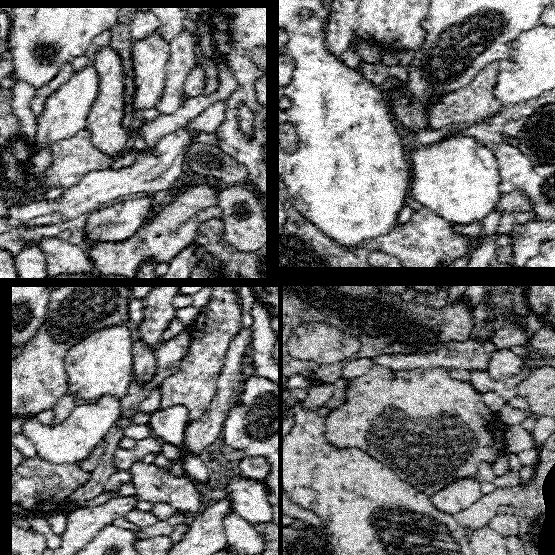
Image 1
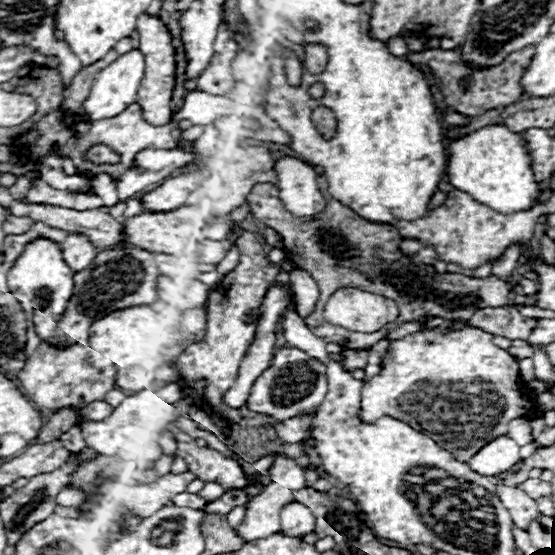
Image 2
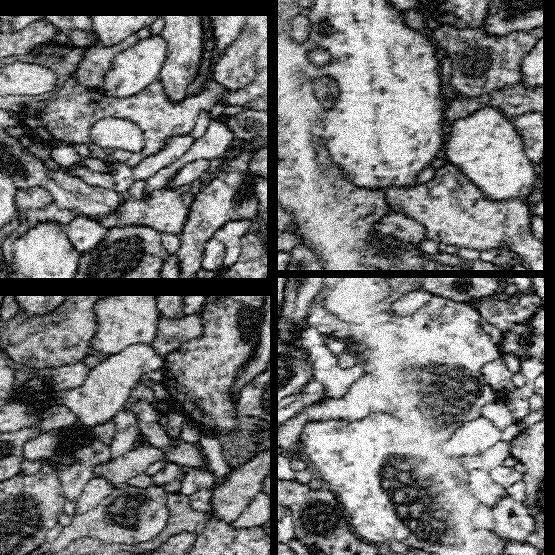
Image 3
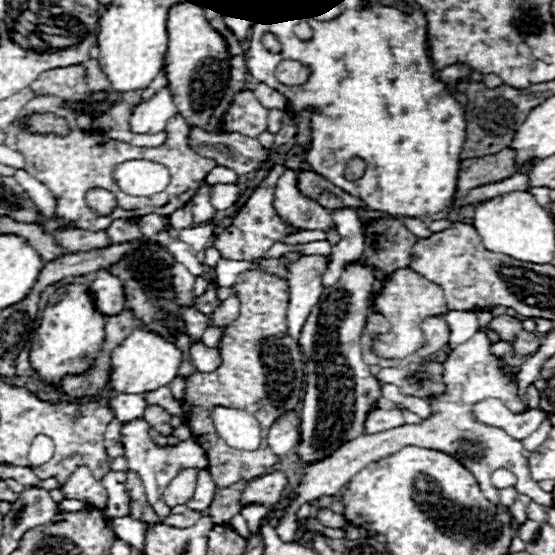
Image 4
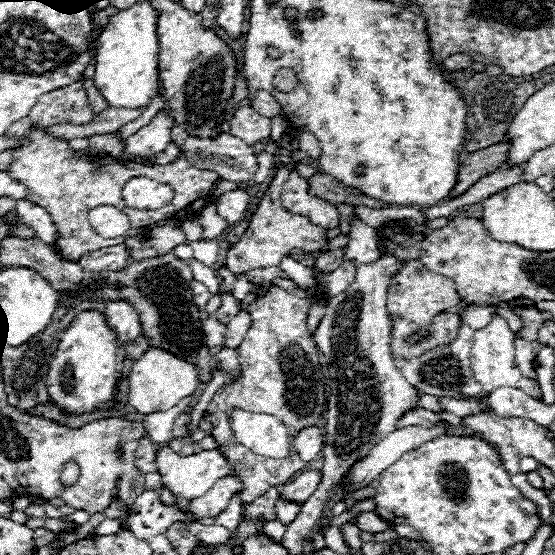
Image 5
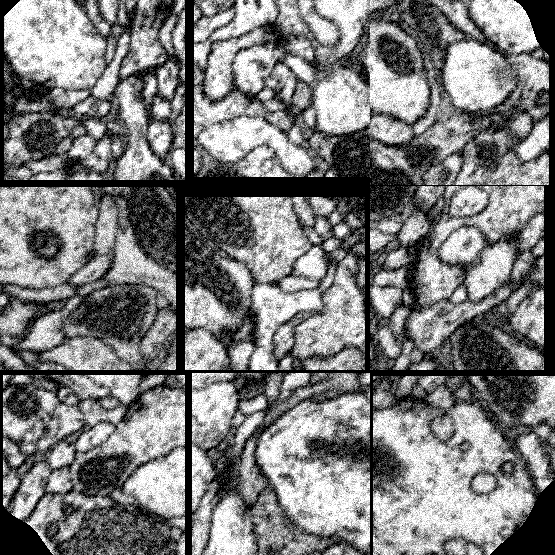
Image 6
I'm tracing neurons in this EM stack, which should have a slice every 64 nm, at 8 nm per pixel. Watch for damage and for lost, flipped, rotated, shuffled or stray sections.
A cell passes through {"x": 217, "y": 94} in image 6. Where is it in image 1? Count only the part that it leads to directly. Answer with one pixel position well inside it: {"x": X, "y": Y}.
{"x": 85, "y": 524}

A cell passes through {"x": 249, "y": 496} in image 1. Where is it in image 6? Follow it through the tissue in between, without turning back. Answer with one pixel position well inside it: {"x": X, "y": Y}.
{"x": 81, "y": 146}

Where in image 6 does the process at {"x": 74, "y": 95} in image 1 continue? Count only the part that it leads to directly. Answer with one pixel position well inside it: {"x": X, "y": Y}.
{"x": 488, "y": 266}

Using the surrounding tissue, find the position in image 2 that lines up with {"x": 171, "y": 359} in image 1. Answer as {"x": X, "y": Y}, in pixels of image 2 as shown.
{"x": 198, "y": 324}

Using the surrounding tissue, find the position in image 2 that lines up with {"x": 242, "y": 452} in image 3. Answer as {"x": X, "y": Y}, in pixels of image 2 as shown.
{"x": 254, "y": 449}

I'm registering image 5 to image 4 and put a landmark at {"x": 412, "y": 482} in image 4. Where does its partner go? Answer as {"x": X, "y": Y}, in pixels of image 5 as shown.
{"x": 442, "y": 476}

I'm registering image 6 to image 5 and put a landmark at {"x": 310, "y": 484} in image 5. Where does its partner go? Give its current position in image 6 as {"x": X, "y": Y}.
{"x": 155, "y": 136}

